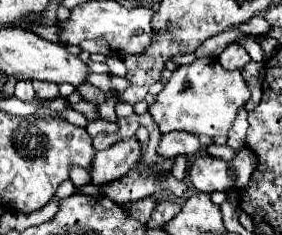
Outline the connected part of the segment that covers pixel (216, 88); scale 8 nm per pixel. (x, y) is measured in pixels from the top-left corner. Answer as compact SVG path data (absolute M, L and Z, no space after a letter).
M196 59L192 65L180 65L164 89L158 93L154 105L150 105L150 115L158 123L162 133L188 131L194 135L226 137L238 109L250 99L250 89L242 79L242 71L224 69L218 59Z

